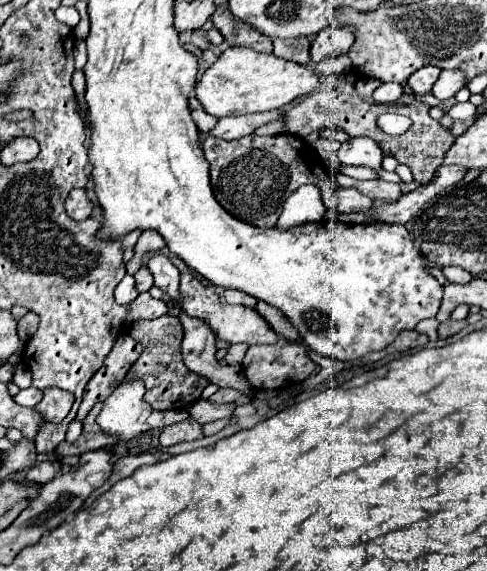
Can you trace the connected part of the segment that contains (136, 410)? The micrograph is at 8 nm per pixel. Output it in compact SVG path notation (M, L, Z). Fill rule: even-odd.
M131 379L131 381L121 381L113 387L113 391L105 397L103 401L103 409L97 417L97 423L99 427L107 433L107 435L113 435L117 437L117 443L121 441L129 441L129 439L135 439L139 437L141 433L149 431L149 429L165 429L173 423L179 423L183 419L187 419L187 411L180 409L172 409L167 411L158 411L153 409L149 403L145 403L143 399L145 395L145 387L139 379Z

